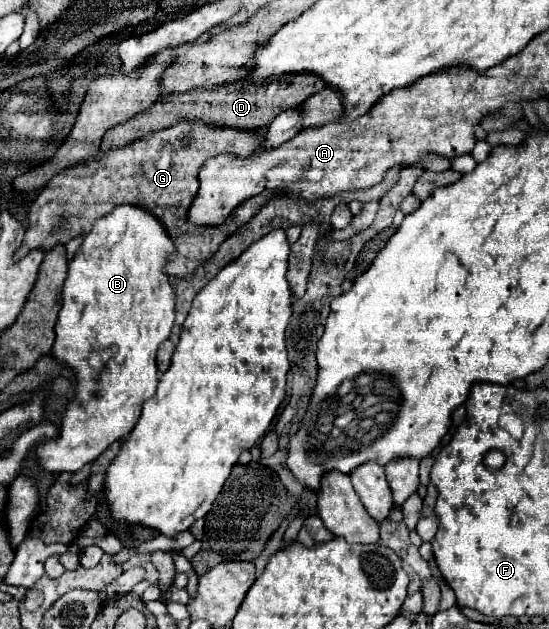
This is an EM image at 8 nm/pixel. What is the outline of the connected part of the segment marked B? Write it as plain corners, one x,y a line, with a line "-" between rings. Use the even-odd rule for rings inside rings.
120,205
94,223
70,261
50,355
56,363
72,369
76,397
64,409
58,439
40,441
34,447
40,467
48,473
76,473
86,463
92,463
114,441
124,439
134,429
144,401
154,395
158,385
156,349
170,337
174,325
174,289
164,271
170,253
174,253
174,243
154,215
134,205

